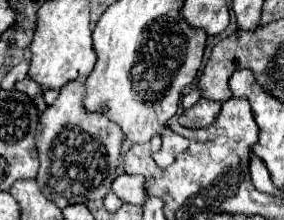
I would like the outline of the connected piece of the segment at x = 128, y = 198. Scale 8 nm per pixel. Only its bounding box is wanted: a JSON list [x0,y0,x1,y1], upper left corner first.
[112,175,144,203]

